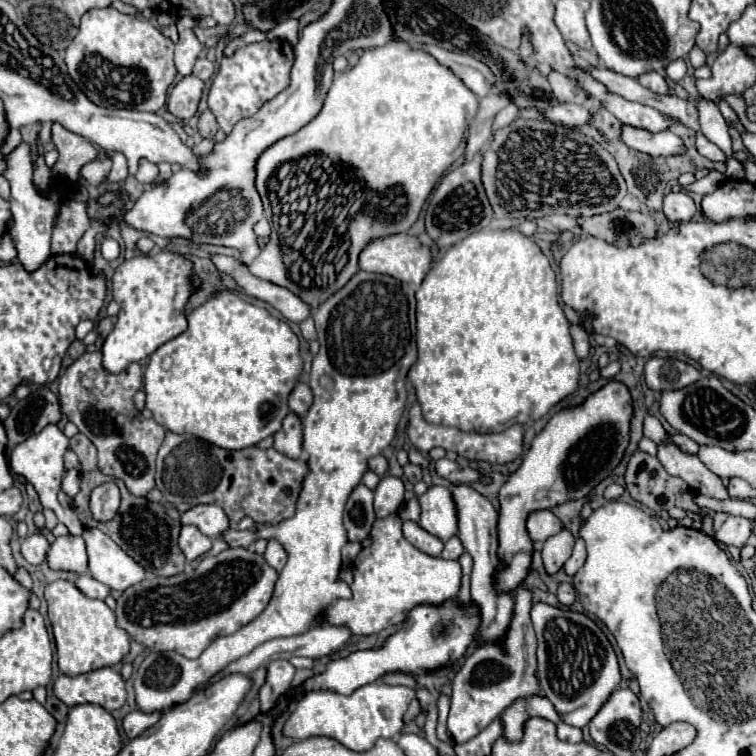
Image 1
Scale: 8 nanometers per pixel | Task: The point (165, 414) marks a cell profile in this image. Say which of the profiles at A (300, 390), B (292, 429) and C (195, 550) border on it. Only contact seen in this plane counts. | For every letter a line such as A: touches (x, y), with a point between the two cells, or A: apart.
A: touches (289, 395)
B: touches (282, 422)
C: apart

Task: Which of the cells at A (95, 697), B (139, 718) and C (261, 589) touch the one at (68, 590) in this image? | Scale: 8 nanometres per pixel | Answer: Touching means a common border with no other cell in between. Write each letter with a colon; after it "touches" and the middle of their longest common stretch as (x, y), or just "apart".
A: touches (87, 672)
B: apart
C: touches (119, 627)

